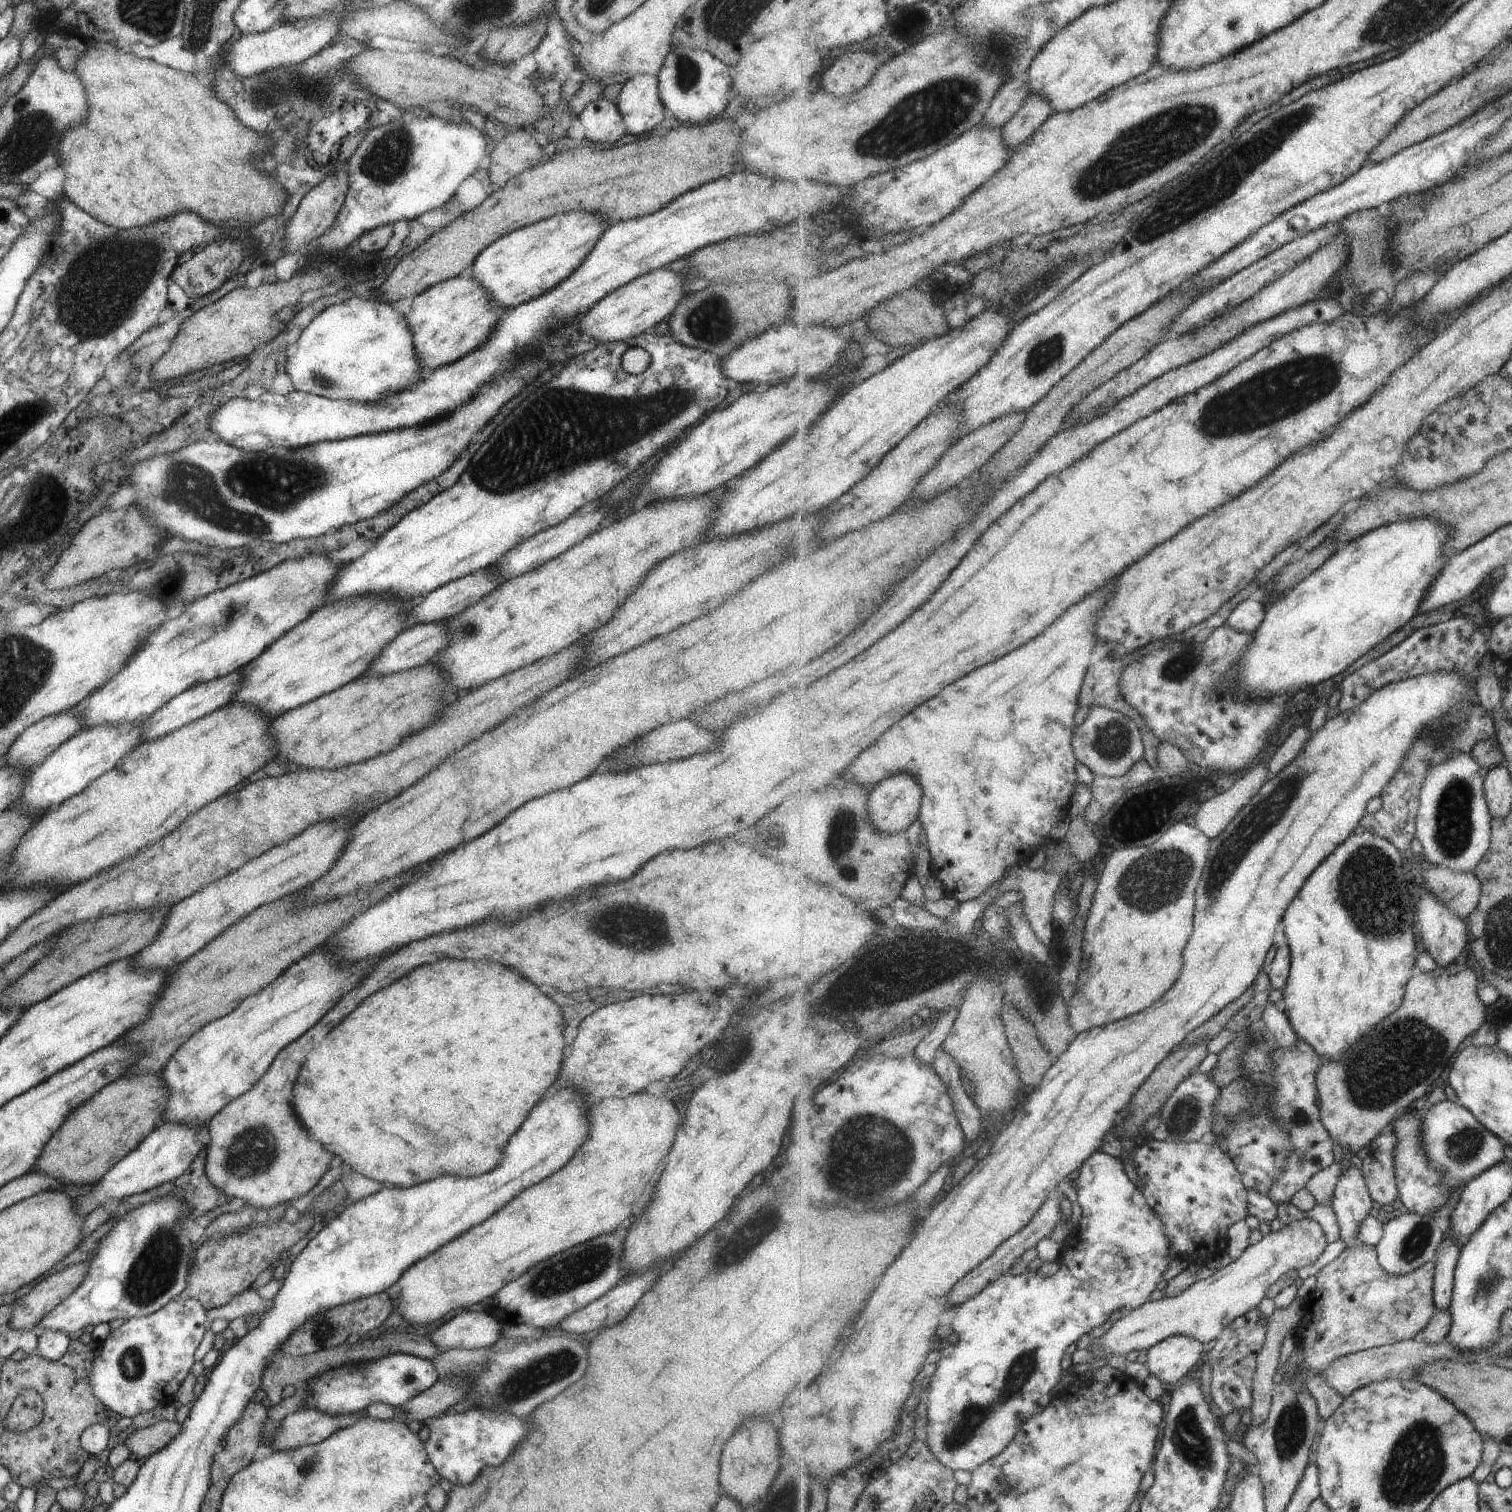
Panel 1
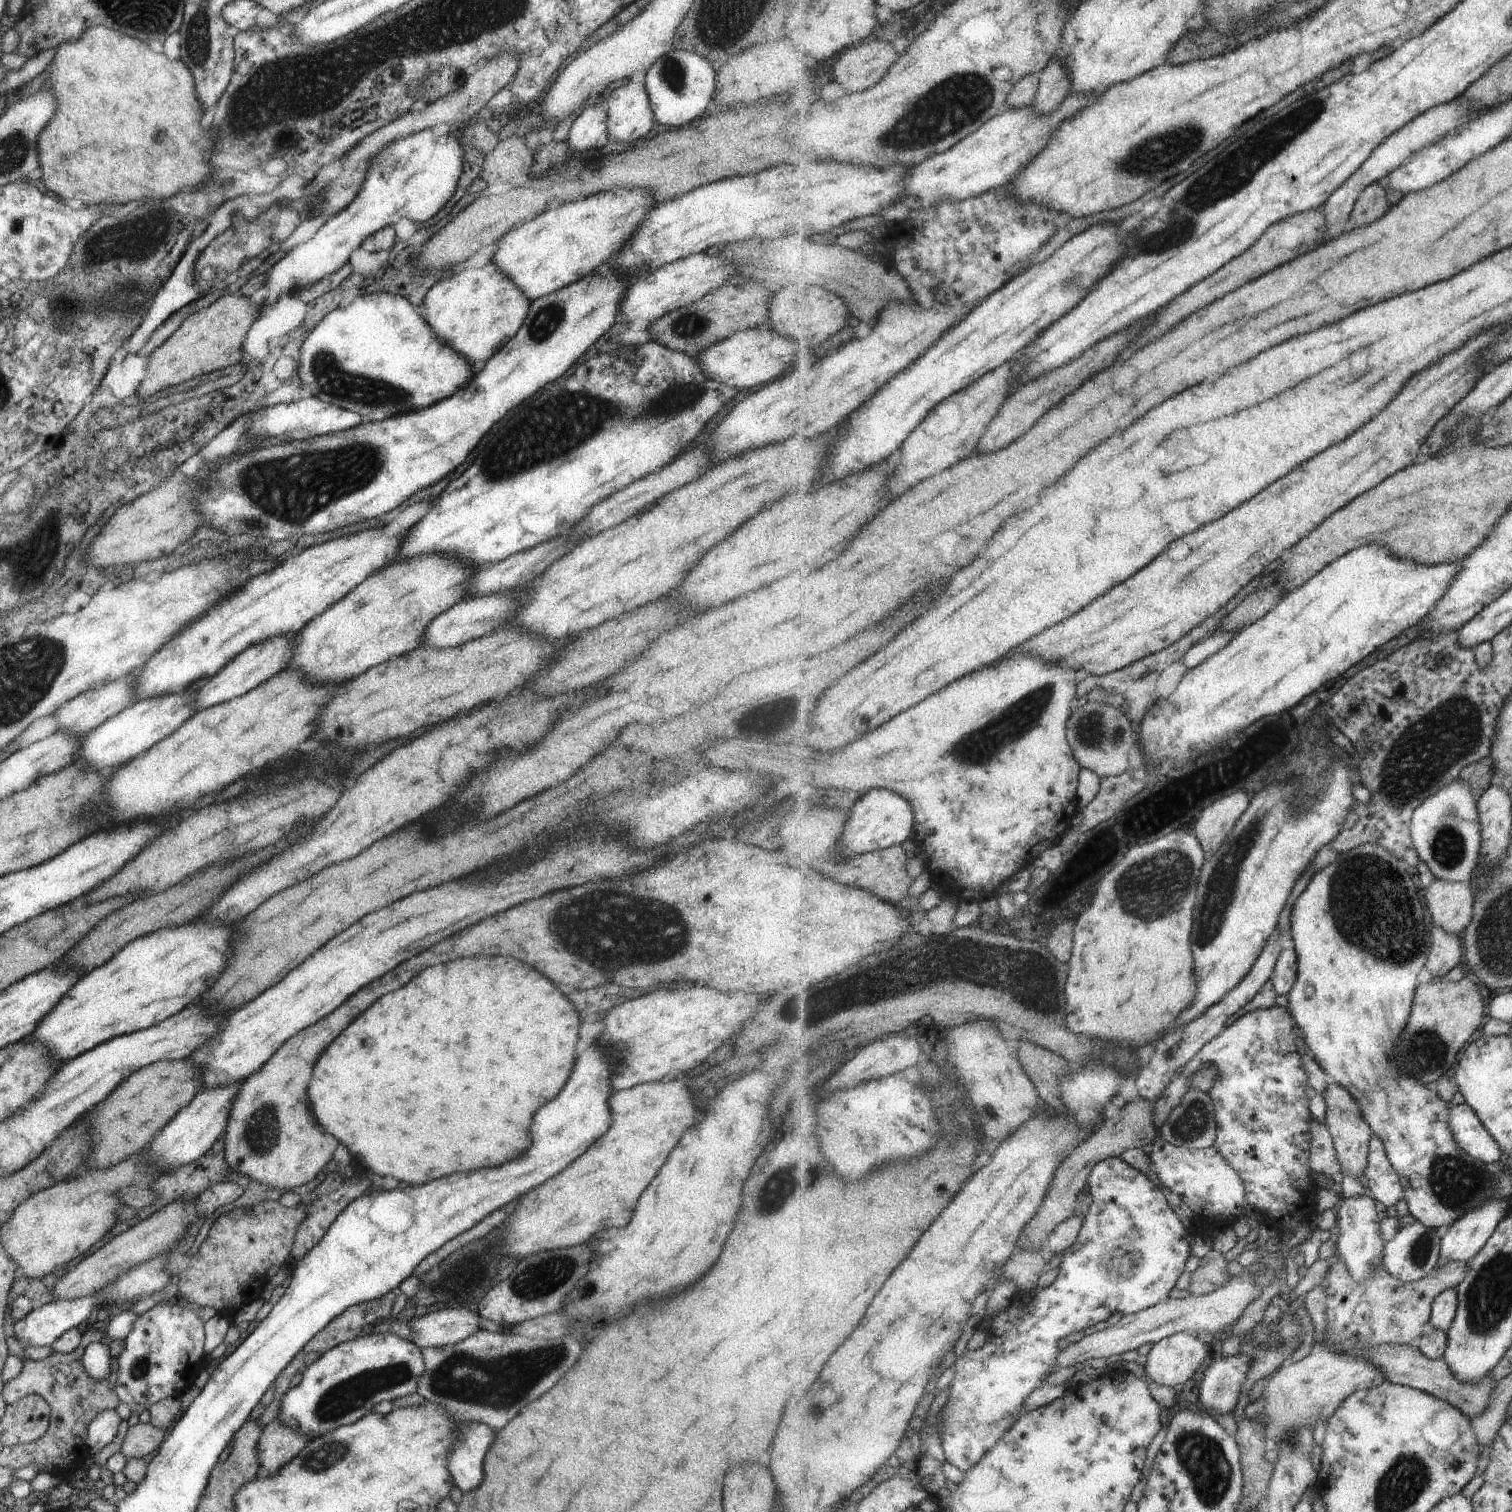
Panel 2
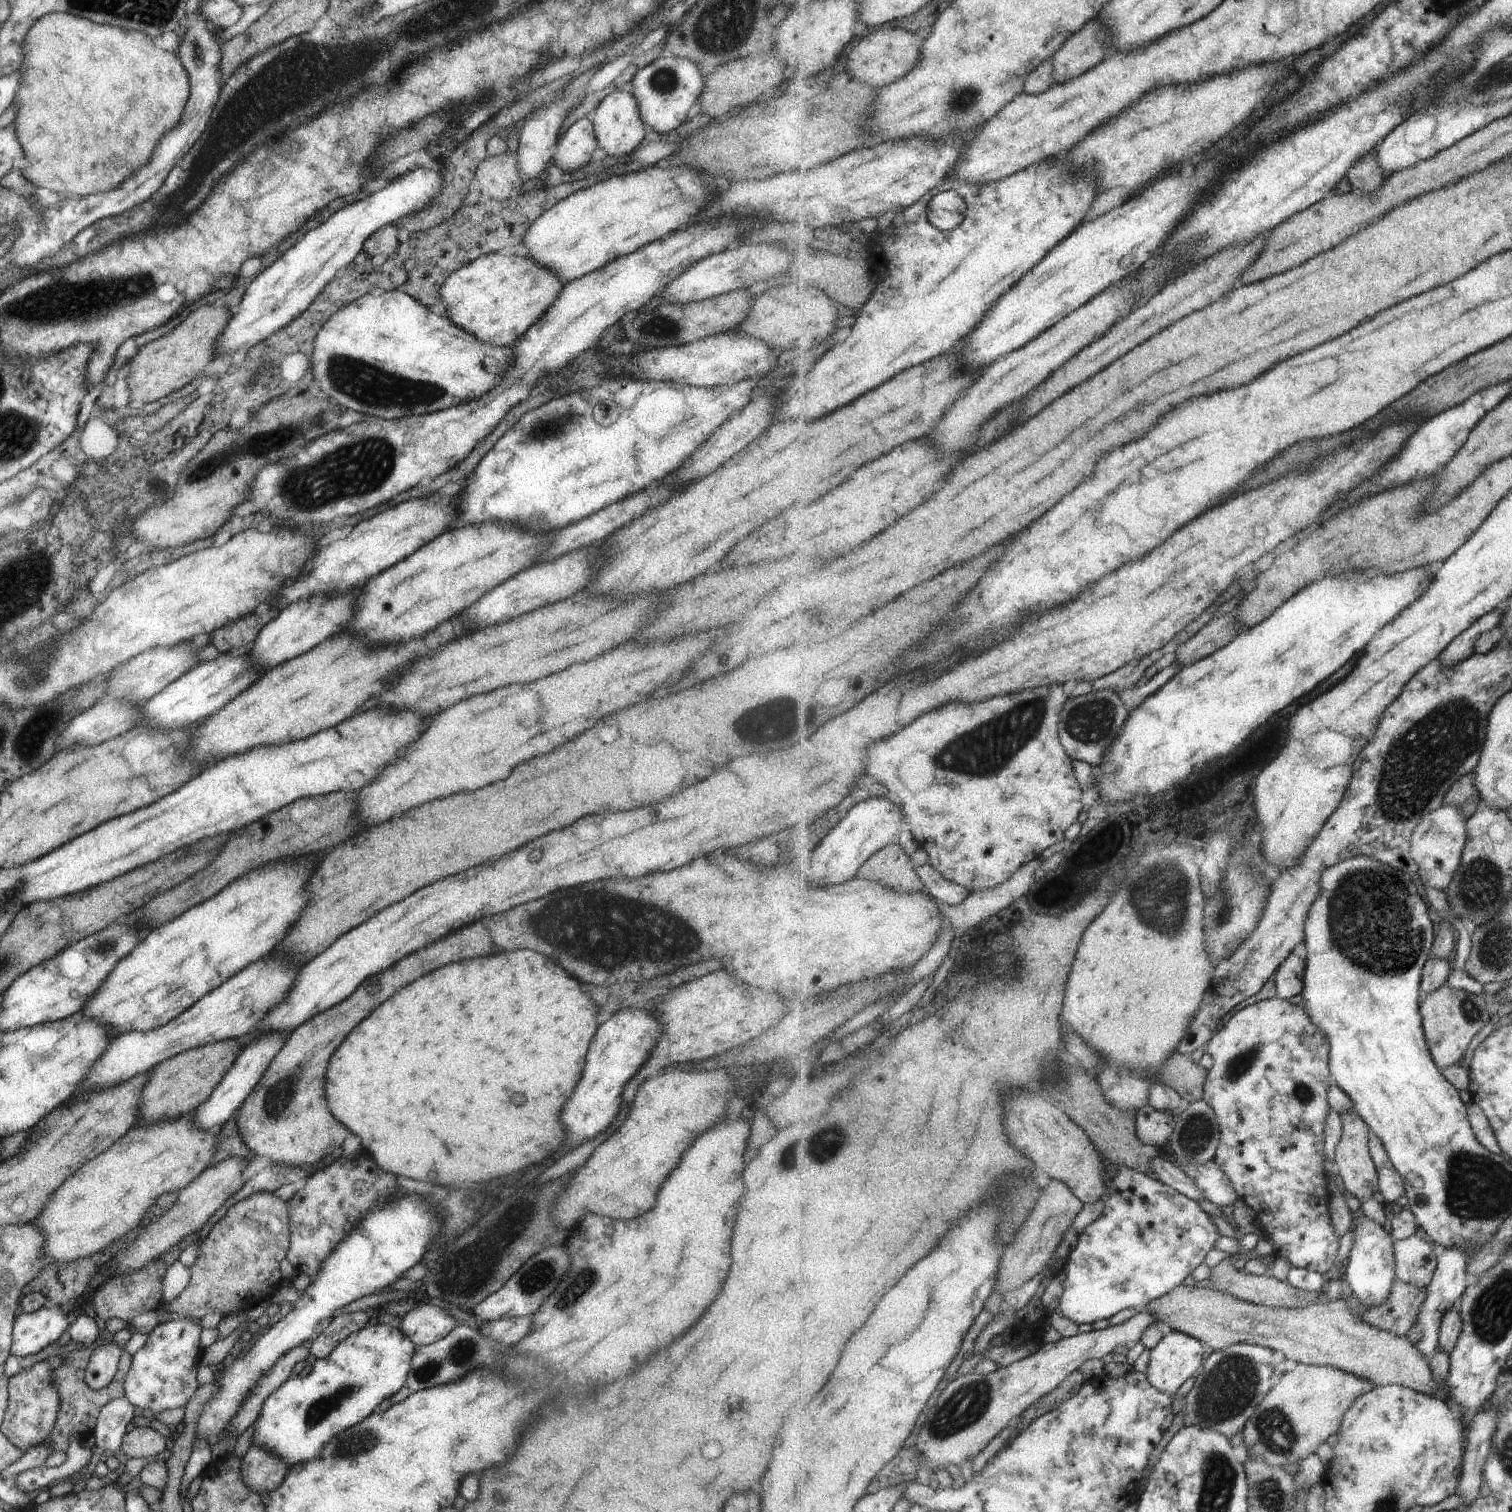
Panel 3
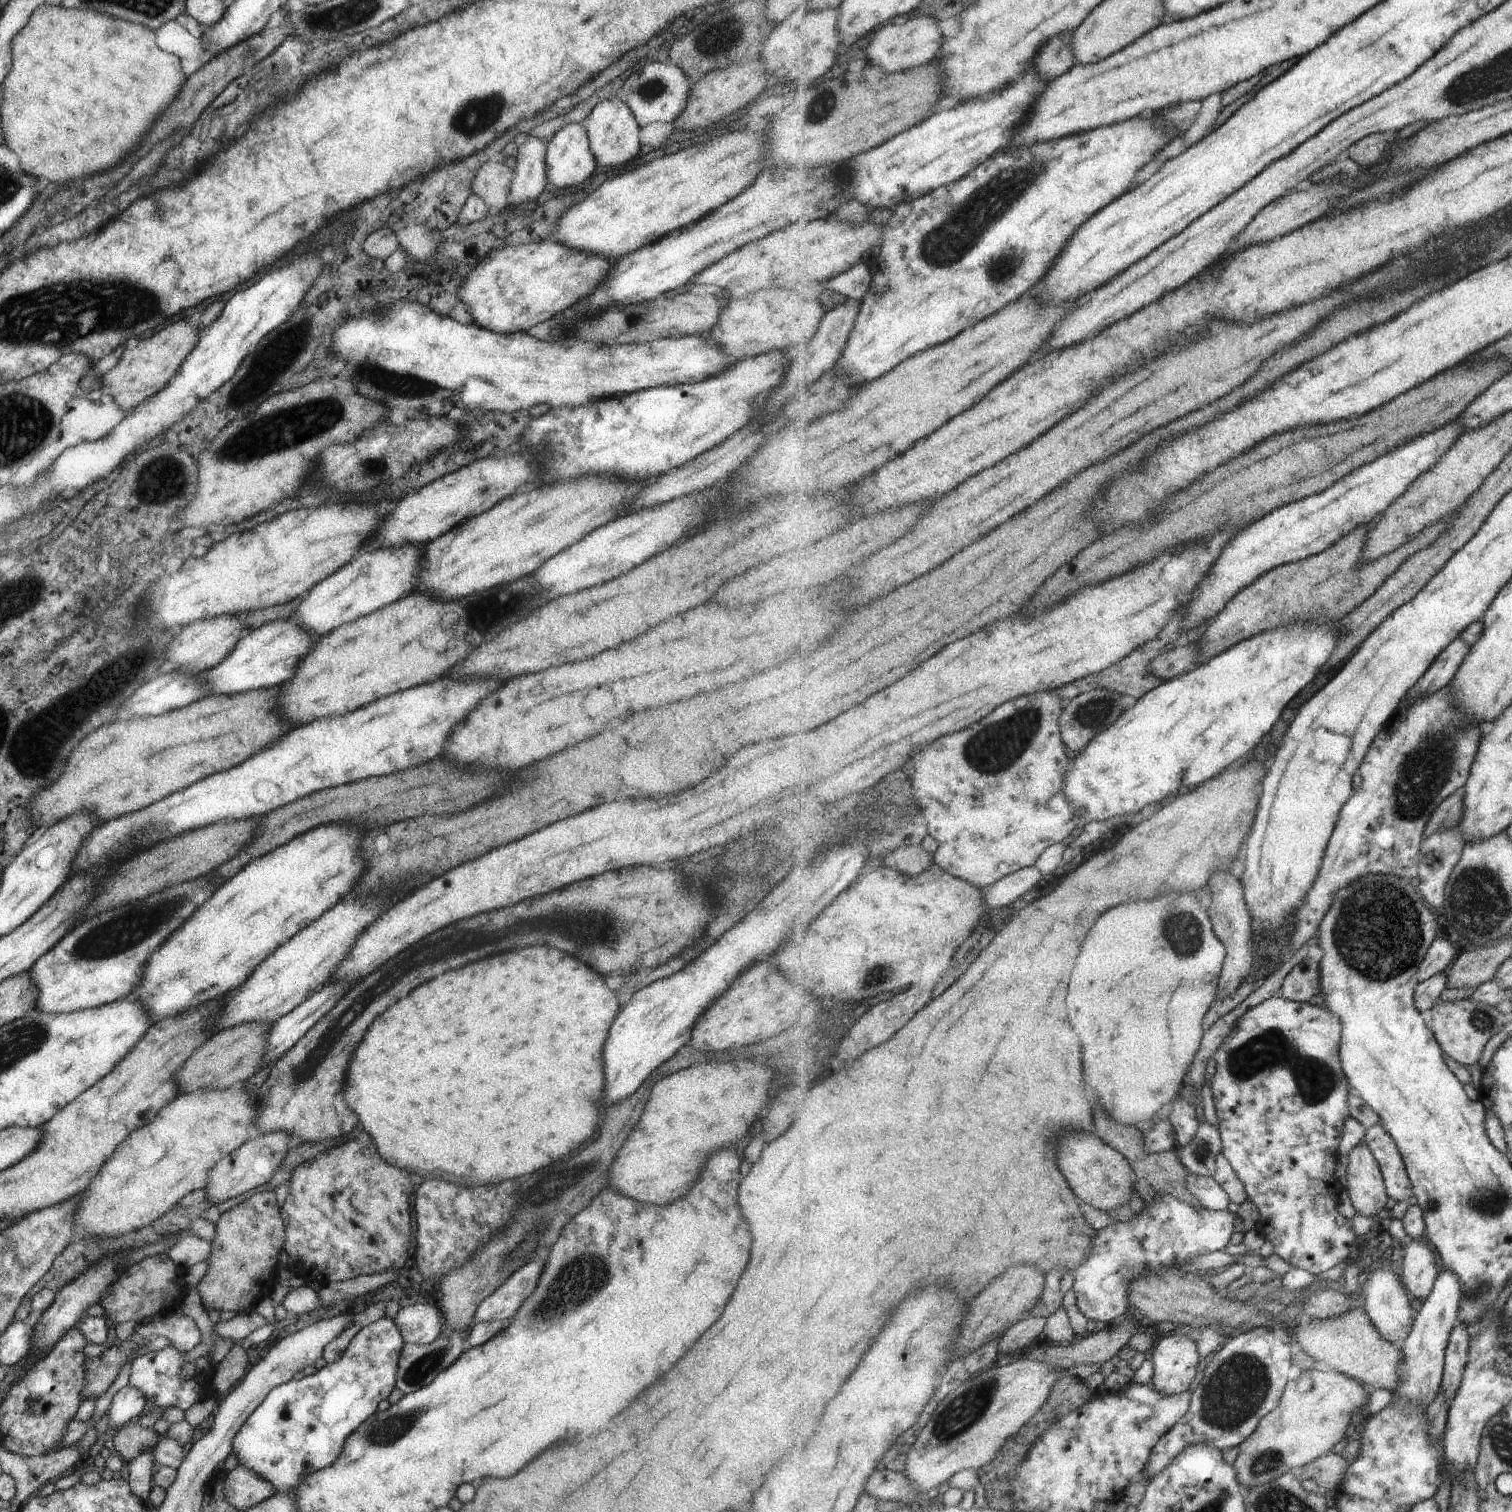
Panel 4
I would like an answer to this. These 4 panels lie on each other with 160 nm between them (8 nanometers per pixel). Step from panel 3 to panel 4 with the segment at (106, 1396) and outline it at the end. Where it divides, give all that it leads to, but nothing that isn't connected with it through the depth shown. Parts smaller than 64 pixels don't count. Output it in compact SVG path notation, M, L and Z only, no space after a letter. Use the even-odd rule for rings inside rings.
M133 1333L118 1345L105 1349L99 1357L86 1358L82 1365L84 1381L82 1386L82 1401L89 1396L101 1396L109 1385L117 1378L120 1367L128 1359L129 1354L143 1344L144 1338Z

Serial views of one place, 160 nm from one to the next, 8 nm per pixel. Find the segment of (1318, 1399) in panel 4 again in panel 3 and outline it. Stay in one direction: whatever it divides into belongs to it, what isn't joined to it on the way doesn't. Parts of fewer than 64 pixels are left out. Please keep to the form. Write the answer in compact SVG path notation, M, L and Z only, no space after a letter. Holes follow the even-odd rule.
M1298 1364L1294 1370L1289 1371L1283 1374L1280 1378L1276 1379L1276 1382L1270 1390L1270 1393L1267 1395L1266 1400L1263 1401L1263 1404L1254 1412L1254 1416L1251 1417L1246 1429L1242 1432L1244 1444L1242 1449L1247 1452L1251 1459L1254 1459L1255 1461L1267 1461L1268 1465L1272 1467L1288 1468L1291 1464L1300 1463L1303 1459L1315 1454L1315 1452L1321 1448L1321 1444L1325 1444L1327 1440L1333 1436L1333 1434L1338 1434L1340 1432L1343 1419L1346 1416L1346 1413L1354 1405L1354 1402L1365 1393L1370 1393L1375 1387L1374 1382L1359 1378L1358 1376L1348 1373L1347 1371L1343 1372L1342 1370L1333 1368L1331 1365L1317 1366Z

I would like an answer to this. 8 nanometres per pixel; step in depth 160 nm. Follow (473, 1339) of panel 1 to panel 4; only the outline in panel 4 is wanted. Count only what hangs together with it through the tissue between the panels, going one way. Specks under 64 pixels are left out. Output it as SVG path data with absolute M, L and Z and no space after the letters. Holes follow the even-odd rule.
M427 1303L401 1307L392 1318L404 1343L429 1344L443 1332L439 1310Z

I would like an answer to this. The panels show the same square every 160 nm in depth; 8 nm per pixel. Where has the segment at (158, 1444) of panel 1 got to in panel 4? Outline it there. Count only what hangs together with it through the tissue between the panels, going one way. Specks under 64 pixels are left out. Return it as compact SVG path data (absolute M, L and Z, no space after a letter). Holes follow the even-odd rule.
M130 1420L121 1425L112 1438L115 1452L124 1459L130 1461L135 1458L143 1449L155 1446L161 1436L152 1431L149 1427L139 1425L137 1420Z

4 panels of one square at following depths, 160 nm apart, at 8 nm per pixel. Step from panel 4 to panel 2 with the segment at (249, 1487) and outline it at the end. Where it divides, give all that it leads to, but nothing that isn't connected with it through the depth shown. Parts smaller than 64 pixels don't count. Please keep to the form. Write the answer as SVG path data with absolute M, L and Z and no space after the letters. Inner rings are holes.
M277 1418L273 1419L263 1426L261 1434L256 1442L256 1459L260 1473L264 1475L274 1475L283 1466L286 1465L300 1450L305 1443L313 1438L310 1433L297 1433L293 1429L288 1429Z

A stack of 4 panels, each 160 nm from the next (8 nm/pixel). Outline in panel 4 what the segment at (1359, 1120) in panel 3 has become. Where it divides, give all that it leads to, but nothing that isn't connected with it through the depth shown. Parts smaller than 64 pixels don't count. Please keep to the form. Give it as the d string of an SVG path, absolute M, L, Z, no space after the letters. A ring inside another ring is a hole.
M1359 1143L1349 1154L1346 1190L1355 1214L1378 1217L1389 1202L1380 1164L1367 1143Z

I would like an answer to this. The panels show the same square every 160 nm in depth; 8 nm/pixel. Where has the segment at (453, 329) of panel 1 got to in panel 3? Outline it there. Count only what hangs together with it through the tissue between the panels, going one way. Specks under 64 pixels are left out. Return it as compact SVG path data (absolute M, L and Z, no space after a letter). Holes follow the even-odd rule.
M513 250L513 254L508 255L487 253L459 267L445 279L439 294L447 308L447 318L455 326L491 346L511 346L546 311L565 284L552 270Z

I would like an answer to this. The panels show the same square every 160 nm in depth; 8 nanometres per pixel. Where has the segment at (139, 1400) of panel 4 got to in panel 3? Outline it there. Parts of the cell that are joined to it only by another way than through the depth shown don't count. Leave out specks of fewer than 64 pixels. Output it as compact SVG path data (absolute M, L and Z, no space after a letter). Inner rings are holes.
M124 1396L110 1400L100 1408L91 1432L95 1447L109 1449L113 1453L120 1450L125 1426L134 1417L133 1408Z

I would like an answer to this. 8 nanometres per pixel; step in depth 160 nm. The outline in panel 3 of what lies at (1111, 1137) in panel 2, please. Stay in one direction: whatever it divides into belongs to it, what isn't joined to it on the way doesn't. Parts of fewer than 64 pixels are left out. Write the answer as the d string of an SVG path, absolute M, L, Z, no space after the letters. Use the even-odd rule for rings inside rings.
M1054 1179L1042 1190L1042 1196L1034 1208L1034 1212L1026 1220L1026 1224L1017 1232L1013 1242L1005 1246L1000 1258L1000 1269L995 1285L995 1292L1001 1294L1021 1288L1025 1282L1039 1276L1043 1270L1052 1265L1053 1254L1063 1238L1063 1234L1071 1228L1077 1214L1083 1210L1083 1201L1061 1181Z

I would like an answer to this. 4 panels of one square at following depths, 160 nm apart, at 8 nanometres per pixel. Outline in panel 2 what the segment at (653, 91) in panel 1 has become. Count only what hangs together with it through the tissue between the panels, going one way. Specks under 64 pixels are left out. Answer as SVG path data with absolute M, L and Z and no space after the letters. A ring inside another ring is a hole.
M627 81L627 84L612 90L603 104L607 113L609 139L626 143L639 142L653 126L654 116L641 83Z

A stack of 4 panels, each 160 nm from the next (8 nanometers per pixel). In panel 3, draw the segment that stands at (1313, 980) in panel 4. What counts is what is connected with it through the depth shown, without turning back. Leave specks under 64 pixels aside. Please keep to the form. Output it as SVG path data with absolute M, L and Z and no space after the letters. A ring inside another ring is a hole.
M1295 954L1287 957L1287 960L1279 967L1276 973L1279 998L1291 1000L1293 996L1302 994L1305 988L1306 968L1306 957L1300 958Z

